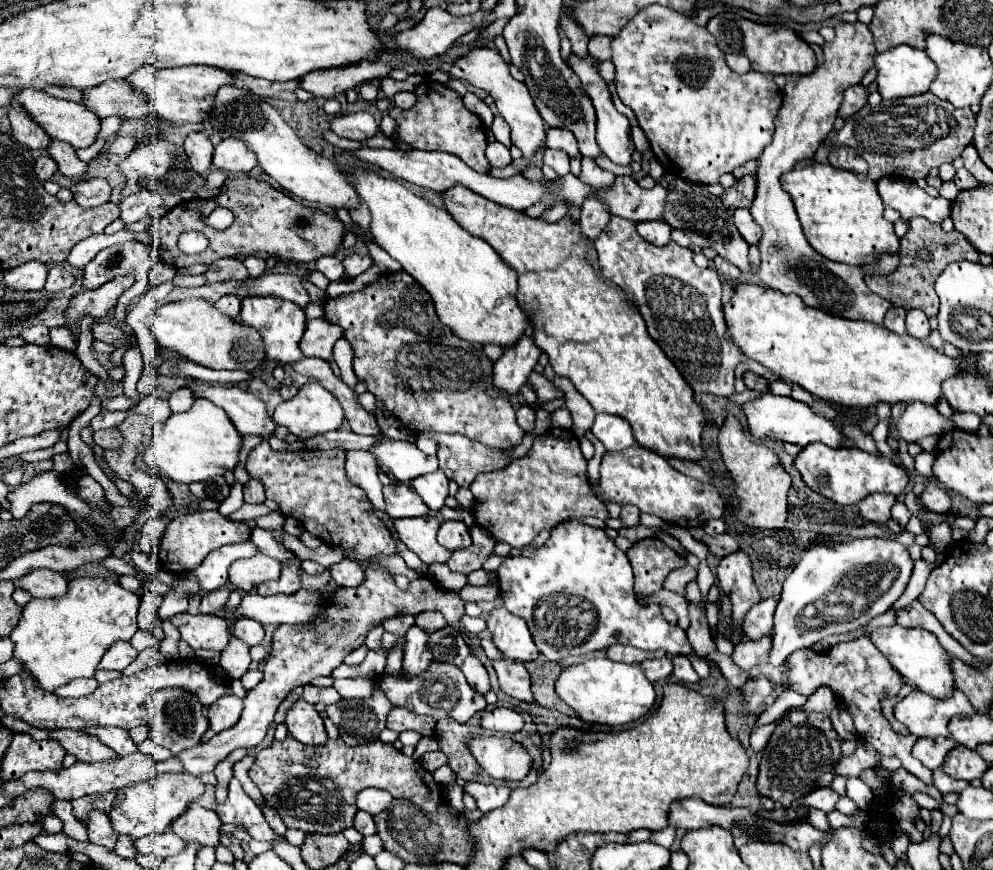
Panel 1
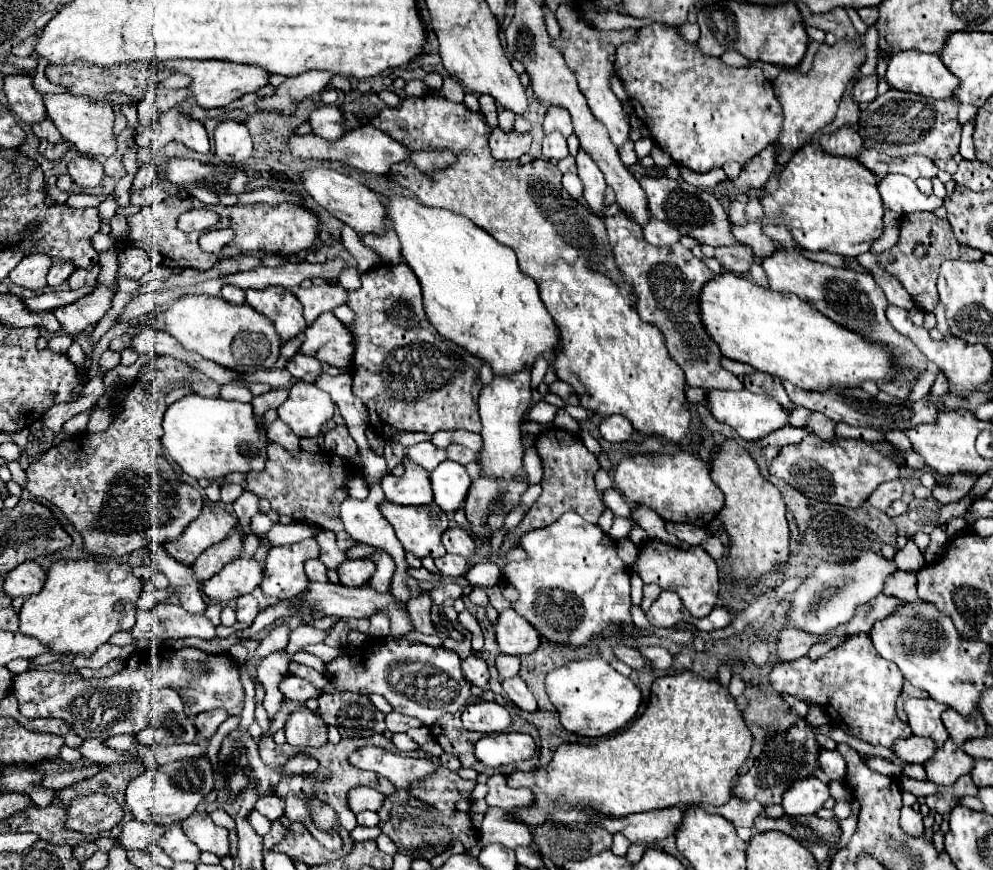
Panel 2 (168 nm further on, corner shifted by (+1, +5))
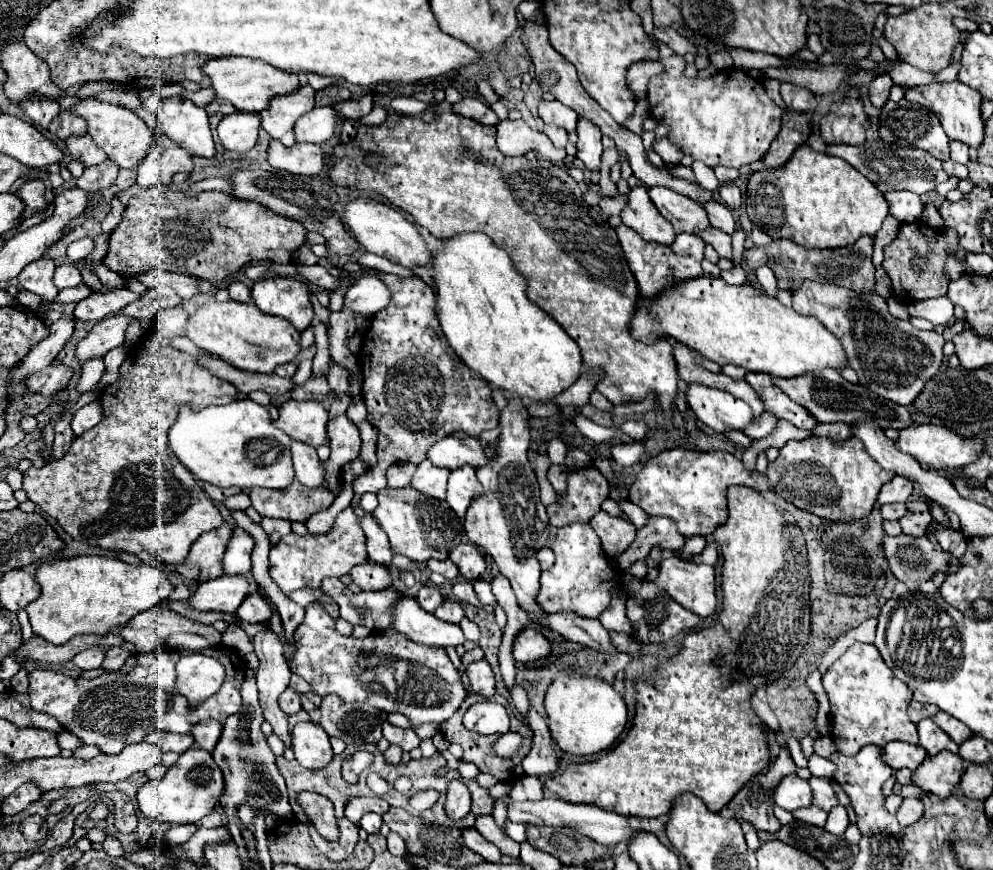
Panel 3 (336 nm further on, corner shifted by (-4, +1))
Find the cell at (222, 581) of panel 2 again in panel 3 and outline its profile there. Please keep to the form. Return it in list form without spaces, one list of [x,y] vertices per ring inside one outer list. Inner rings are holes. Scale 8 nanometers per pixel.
[[[222,575],[198,585],[196,593],[192,595],[194,609],[200,611],[220,611],[220,613],[234,613],[240,603],[248,597],[252,585],[242,575]]]

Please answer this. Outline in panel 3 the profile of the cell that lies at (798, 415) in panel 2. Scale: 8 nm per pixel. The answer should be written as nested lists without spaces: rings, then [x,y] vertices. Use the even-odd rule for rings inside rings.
[[[762,413],[754,425],[748,425],[748,429],[744,429],[744,433],[750,437],[750,439],[762,439],[762,437],[768,437],[774,427],[778,425],[778,419],[774,415],[768,415],[768,413]]]

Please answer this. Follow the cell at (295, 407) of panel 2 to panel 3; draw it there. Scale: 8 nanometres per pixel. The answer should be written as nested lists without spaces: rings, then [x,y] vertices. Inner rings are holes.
[[[294,399],[282,405],[280,417],[274,421],[274,425],[286,435],[312,447],[326,443],[326,423],[328,411],[322,407],[322,403]]]

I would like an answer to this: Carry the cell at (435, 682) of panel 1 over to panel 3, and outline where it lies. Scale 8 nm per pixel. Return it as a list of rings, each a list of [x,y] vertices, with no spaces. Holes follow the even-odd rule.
[[[318,603],[306,607],[306,617],[294,631],[294,639],[300,649],[288,661],[290,671],[304,677],[316,695],[336,693],[344,701],[368,703],[384,713],[402,713],[410,719],[412,729],[450,719],[468,695],[442,647],[412,643],[392,629],[372,633],[366,639],[342,637],[334,629],[334,619]]]

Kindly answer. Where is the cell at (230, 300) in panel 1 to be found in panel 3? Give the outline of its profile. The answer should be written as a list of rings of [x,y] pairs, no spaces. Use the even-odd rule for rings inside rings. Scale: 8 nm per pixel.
[[[230,283],[228,293],[230,293],[230,299],[234,299],[234,301],[240,301],[240,303],[250,303],[252,301],[250,289],[244,283]]]

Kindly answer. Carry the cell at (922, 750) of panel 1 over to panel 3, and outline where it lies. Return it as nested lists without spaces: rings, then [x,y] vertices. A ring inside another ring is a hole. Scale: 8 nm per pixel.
[[[892,741],[882,749],[882,757],[894,771],[902,769],[902,767],[908,767],[914,771],[928,757],[928,753],[920,745]]]

